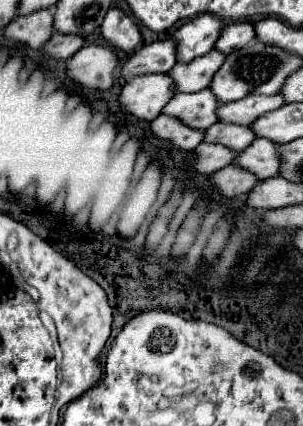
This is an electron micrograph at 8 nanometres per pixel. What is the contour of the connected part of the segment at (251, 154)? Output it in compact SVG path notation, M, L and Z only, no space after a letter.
M255 139L245 151L237 155L235 163L243 169L249 169L261 179L277 177L281 173L281 159L277 147L279 145L271 139Z

